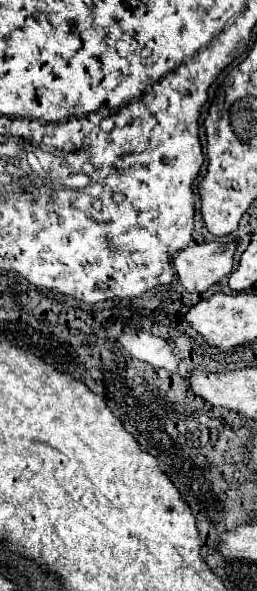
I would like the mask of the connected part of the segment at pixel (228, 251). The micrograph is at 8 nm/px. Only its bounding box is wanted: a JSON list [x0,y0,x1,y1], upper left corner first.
[172,243,234,293]

